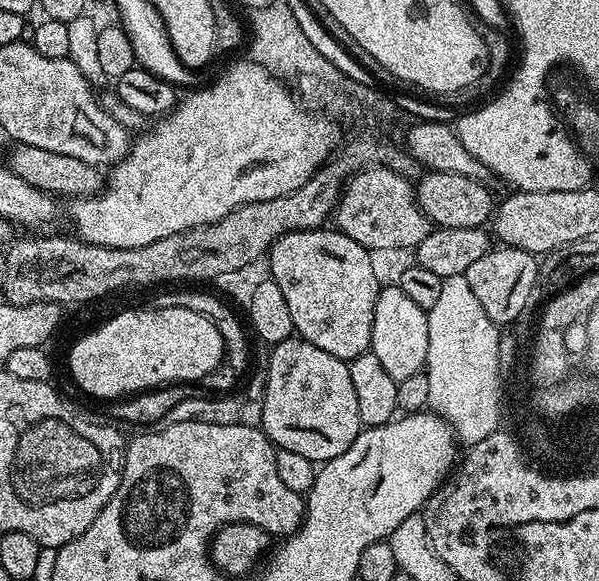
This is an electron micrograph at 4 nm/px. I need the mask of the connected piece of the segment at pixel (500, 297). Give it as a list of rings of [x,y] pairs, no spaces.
[[[502,246],[491,248],[464,275],[470,284],[471,292],[475,292],[475,300],[483,304],[483,312],[492,322],[504,324],[513,322],[525,310],[533,289],[539,286],[539,262],[534,255],[517,246]]]

